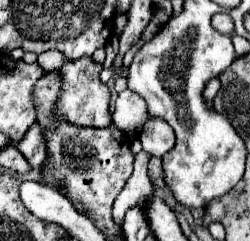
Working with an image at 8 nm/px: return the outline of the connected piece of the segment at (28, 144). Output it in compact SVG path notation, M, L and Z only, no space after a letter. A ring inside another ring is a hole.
M34 124L26 136L17 144L17 148L23 154L30 166L40 166L44 162L44 154L46 154L46 144L42 138L42 130L38 124Z

